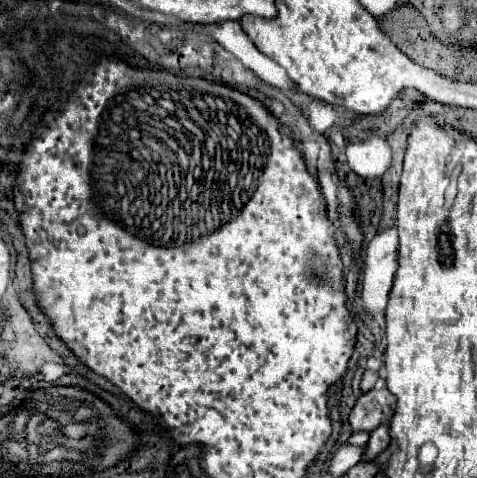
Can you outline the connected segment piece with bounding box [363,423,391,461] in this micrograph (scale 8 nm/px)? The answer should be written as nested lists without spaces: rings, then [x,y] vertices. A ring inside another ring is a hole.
[[[383,423],[383,425],[379,425],[379,427],[371,433],[371,439],[369,439],[369,443],[367,443],[367,451],[365,451],[365,455],[363,455],[363,461],[365,461],[365,459],[375,459],[381,451],[387,449],[389,441],[391,441],[391,437],[389,437],[389,425]]]

